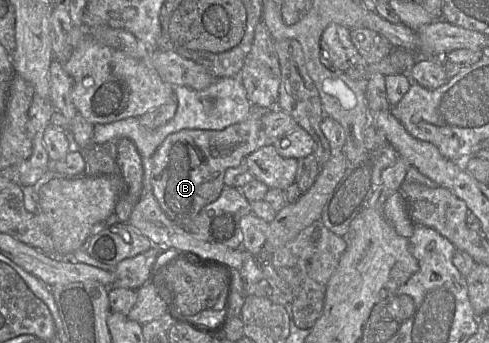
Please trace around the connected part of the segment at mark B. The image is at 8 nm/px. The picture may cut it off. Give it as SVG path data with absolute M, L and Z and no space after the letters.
M252 106L250 116L246 120L223 130L183 129L169 135L163 141L153 156L151 184L161 209L173 223L179 227L185 227L206 205L219 198L226 187L224 183L226 170L241 165L251 153L268 140L263 129L260 130L261 118L276 108L278 106L269 108Z

